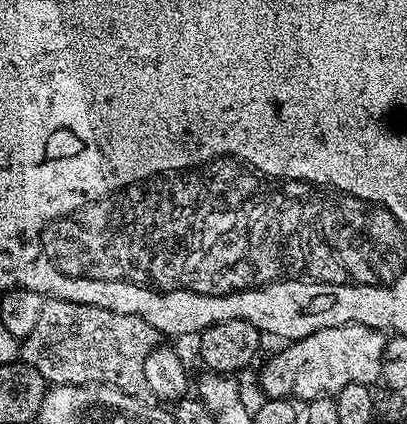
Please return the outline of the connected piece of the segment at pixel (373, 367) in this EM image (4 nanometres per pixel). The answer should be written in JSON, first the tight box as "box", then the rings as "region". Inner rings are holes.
{"box":[260,323,388,399],"region":[[[347,323],[337,327],[318,329],[301,339],[291,340],[287,345],[281,346],[277,355],[272,355],[264,363],[260,371],[260,387],[269,399],[323,399],[335,396],[336,392],[346,389],[351,383],[375,384],[375,379],[381,378],[384,370],[384,351],[388,347],[385,332],[367,327],[361,323]]]}

